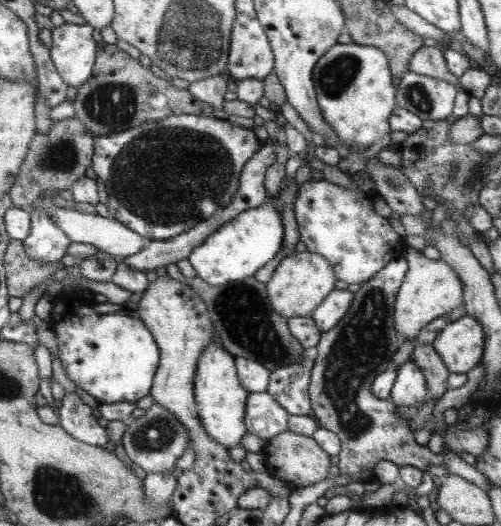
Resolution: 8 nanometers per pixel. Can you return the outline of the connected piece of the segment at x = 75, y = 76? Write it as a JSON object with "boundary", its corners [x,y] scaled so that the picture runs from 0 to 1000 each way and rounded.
{"boundary":[[[128,42],[116,51],[102,51],[102,86],[98,106],[118,143],[118,158],[154,167],[164,162],[184,139],[194,84],[184,74],[188,55],[172,46],[154,48]]]}

